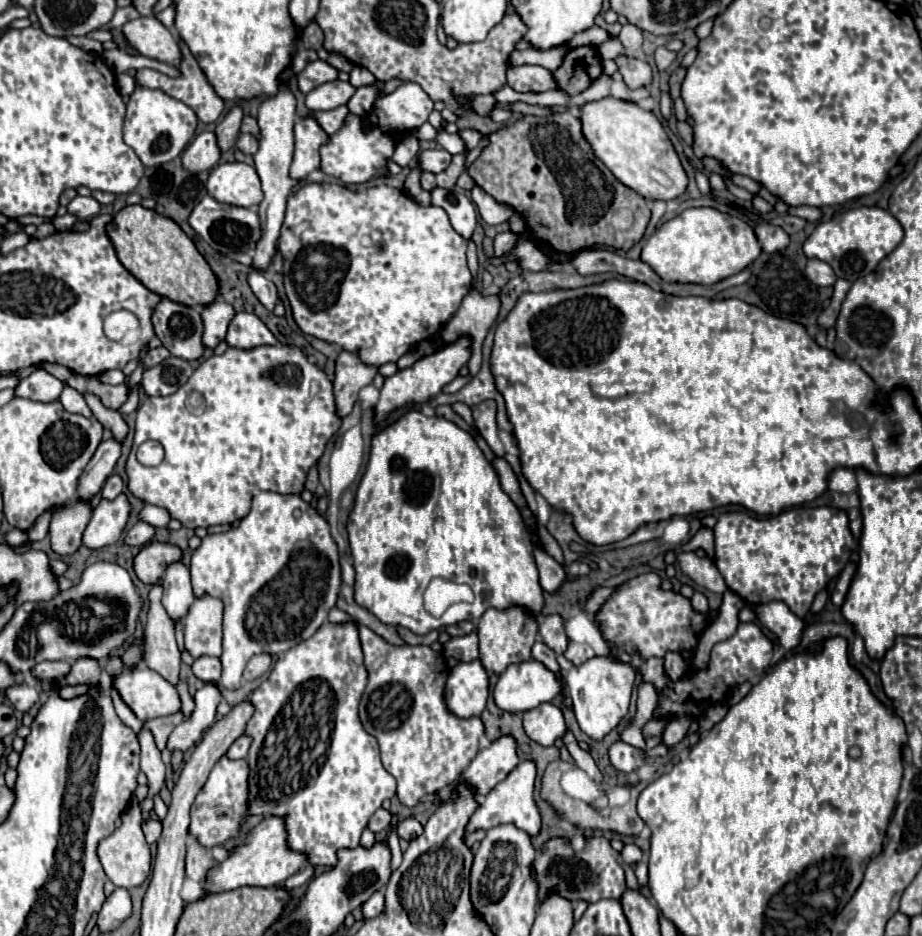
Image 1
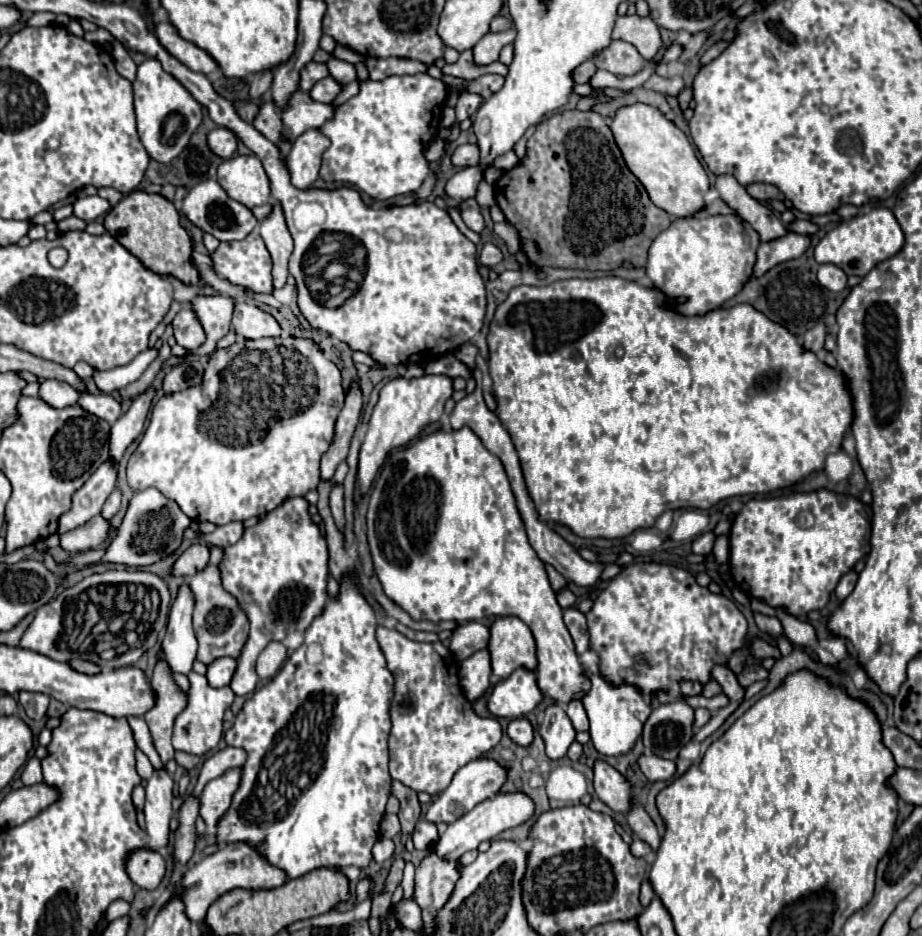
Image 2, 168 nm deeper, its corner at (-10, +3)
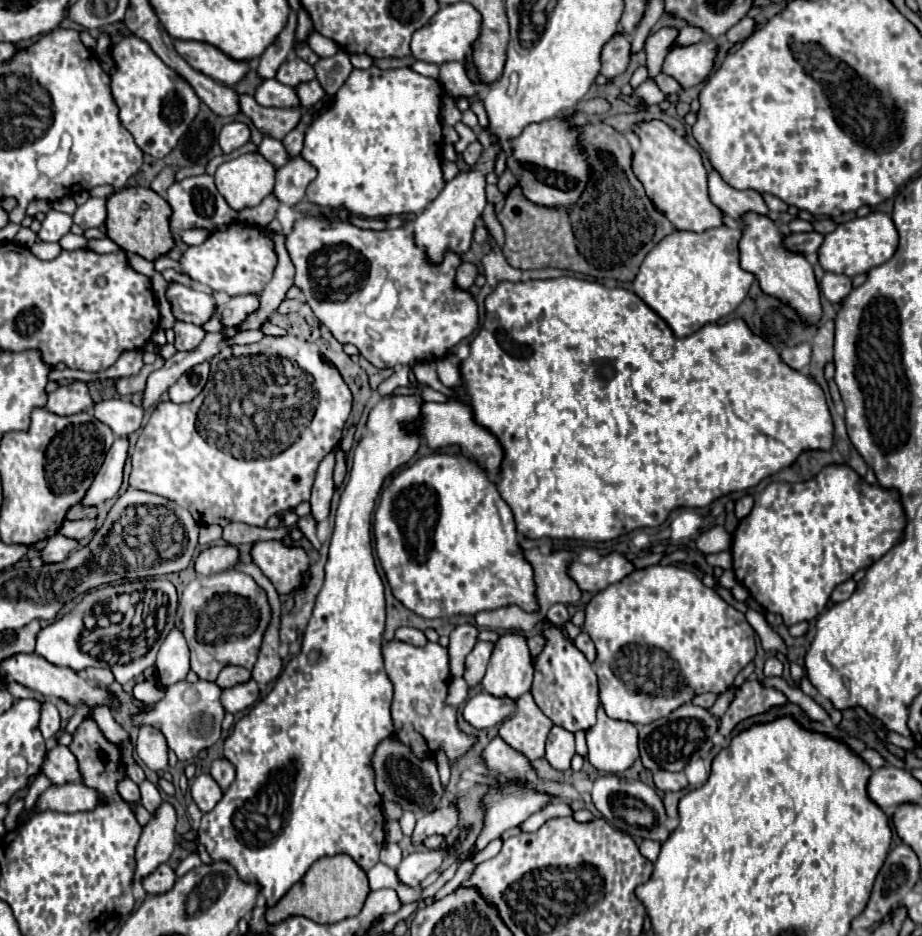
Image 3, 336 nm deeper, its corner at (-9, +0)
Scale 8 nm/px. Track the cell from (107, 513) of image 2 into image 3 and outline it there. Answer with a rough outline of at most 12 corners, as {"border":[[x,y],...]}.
{"border":[[96,517],[64,521],[62,533],[88,541],[96,531]]}

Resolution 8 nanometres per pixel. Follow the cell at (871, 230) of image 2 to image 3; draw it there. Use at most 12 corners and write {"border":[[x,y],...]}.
{"border":[[856,217],[828,233],[818,263],[854,277],[898,247],[892,217]]}

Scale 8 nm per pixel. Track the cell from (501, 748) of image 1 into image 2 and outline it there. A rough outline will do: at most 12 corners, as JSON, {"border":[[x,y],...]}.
{"border":[[471,760],[431,802],[425,820],[453,824],[497,794],[507,772]]}

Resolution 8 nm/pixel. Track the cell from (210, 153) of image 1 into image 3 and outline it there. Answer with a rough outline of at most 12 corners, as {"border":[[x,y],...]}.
{"border":[[244,123],[222,127],[218,143],[222,153],[236,151],[250,139]]}

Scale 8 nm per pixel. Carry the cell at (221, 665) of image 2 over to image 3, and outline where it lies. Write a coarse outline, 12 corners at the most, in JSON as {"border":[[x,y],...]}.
{"border":[[226,665],[216,679],[220,689],[250,679],[248,669]]}

